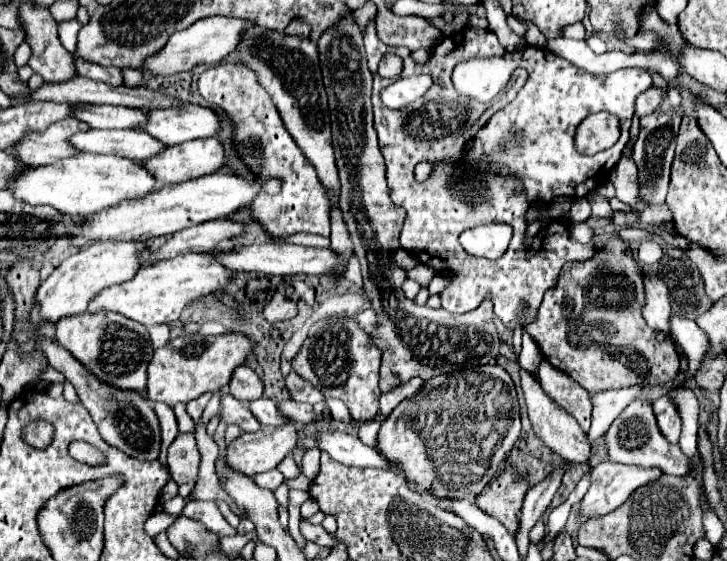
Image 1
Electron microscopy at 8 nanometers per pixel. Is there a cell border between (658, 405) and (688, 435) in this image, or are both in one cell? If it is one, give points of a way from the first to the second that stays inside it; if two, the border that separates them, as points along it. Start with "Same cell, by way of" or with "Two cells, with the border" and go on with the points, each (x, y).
Two cells, with the border (666, 396), (674, 404), (674, 407), (677, 408), (678, 415), (681, 419), (681, 433), (678, 444)

